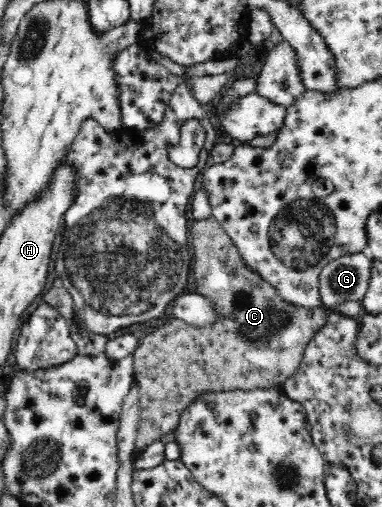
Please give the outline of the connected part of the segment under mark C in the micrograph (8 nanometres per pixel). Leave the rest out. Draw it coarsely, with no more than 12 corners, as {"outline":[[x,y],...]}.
{"outline":[[212,216],[190,227],[205,326],[133,354],[135,451],[203,394],[282,387],[328,323],[248,266]]}

